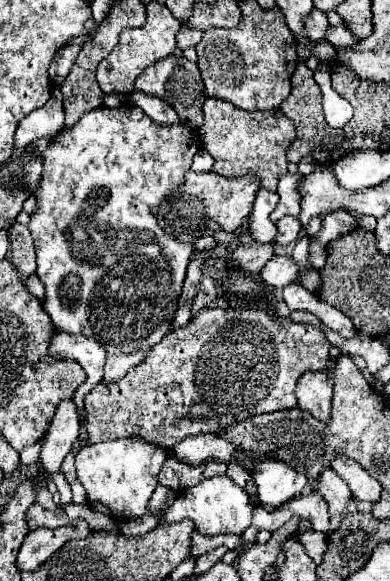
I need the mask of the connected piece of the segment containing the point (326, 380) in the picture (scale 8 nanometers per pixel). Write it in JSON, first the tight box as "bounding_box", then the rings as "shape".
{"bounding_box":[295,357,337,421],"shape":[[[331,357],[325,371],[307,371],[307,375],[301,375],[297,381],[295,395],[299,399],[299,407],[321,421],[327,421],[331,413],[335,367],[337,359]]]}

